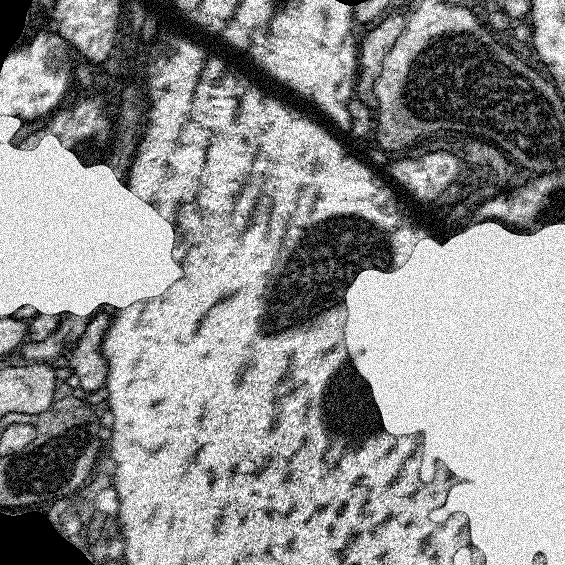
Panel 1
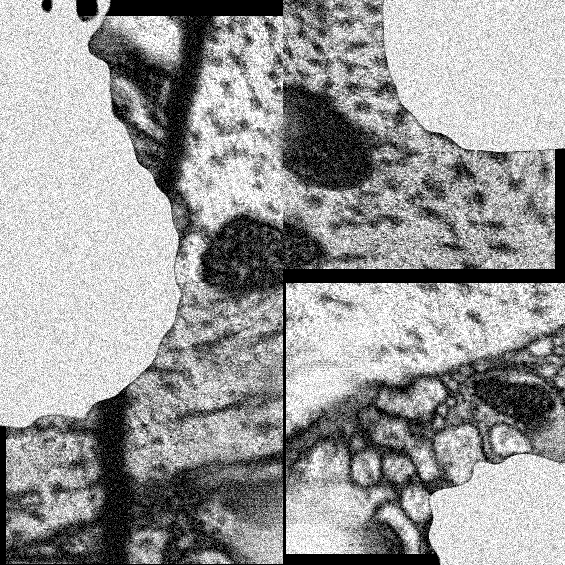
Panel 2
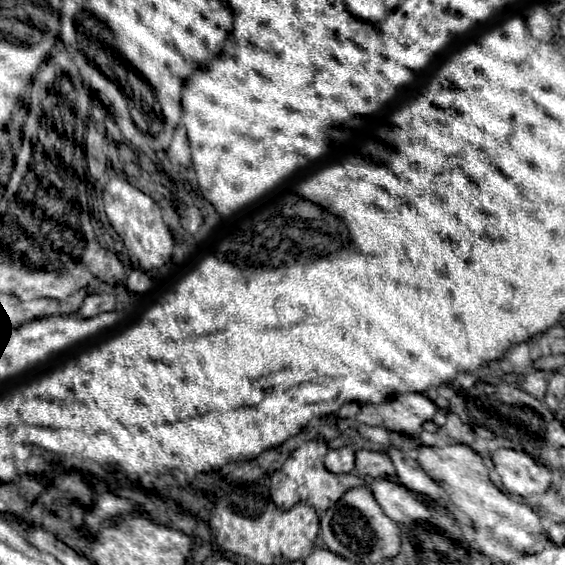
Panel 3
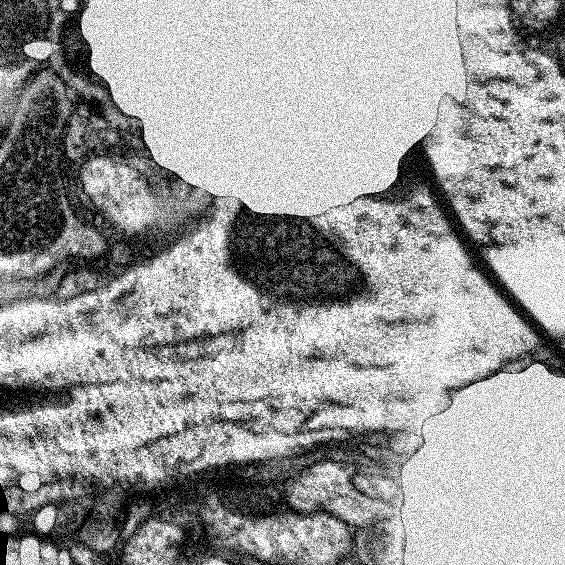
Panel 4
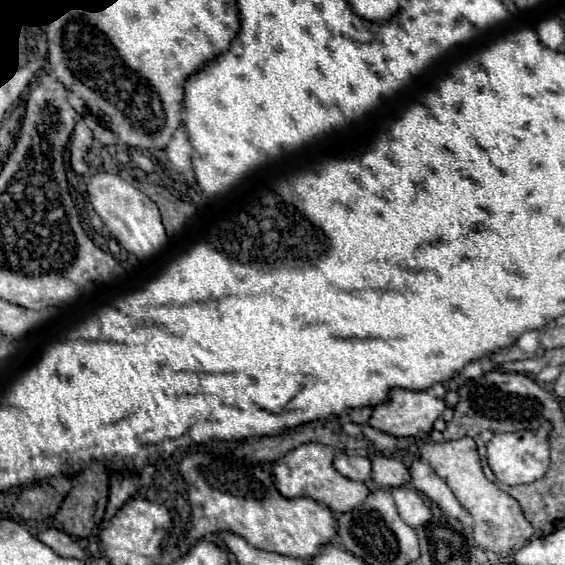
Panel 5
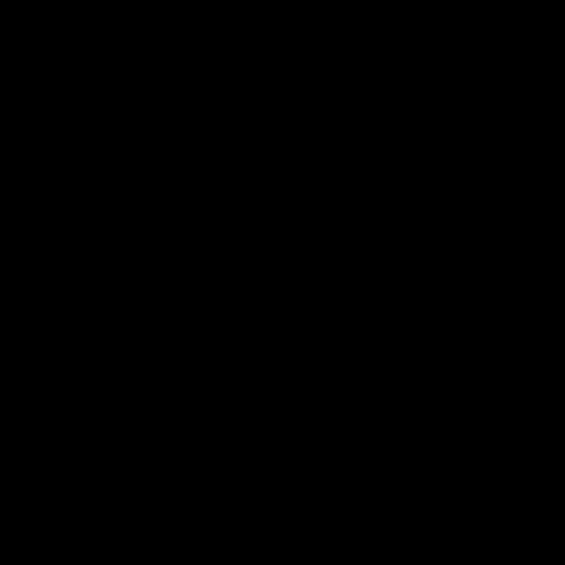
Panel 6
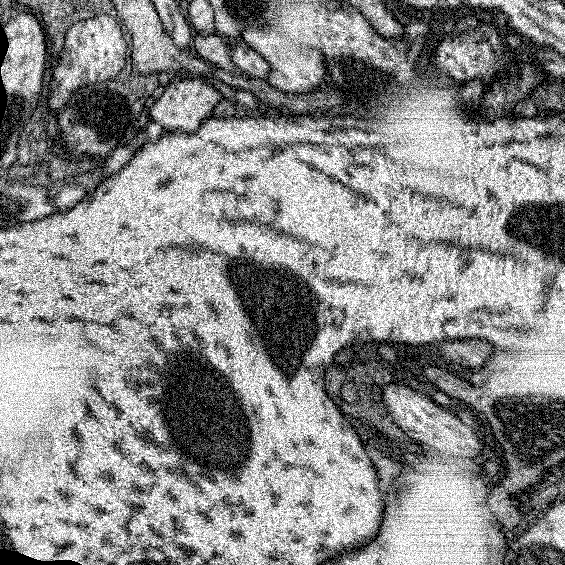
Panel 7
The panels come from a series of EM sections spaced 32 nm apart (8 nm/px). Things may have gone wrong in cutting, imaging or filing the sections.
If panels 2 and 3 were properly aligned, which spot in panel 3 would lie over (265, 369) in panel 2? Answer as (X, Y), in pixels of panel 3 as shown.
(267, 366)

